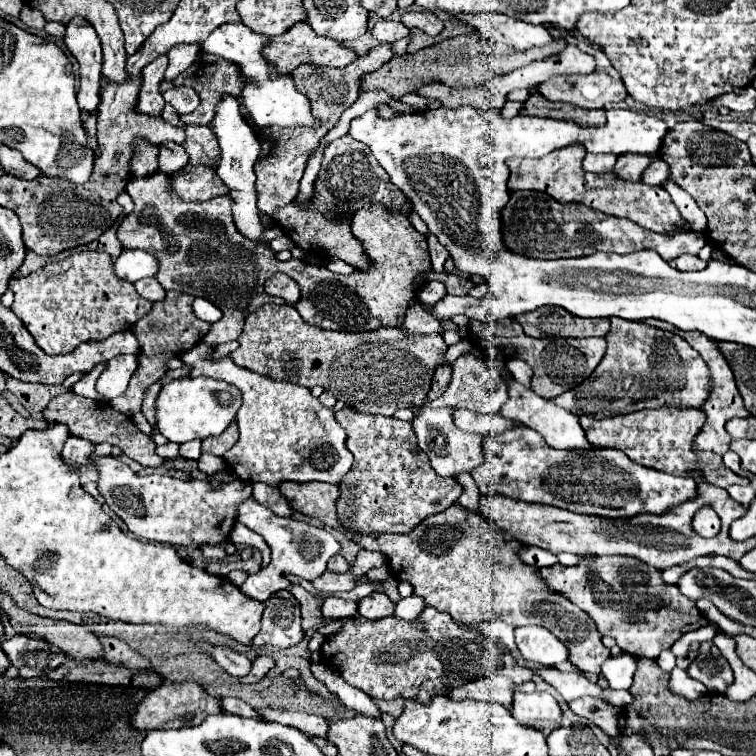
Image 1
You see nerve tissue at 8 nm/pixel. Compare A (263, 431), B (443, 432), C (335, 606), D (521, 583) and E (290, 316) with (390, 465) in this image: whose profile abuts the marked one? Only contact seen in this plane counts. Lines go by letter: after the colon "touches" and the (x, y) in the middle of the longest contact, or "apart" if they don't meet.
A: touches (346, 447)
B: touches (426, 454)
C: apart
D: touches (380, 532)
E: touches (367, 412)

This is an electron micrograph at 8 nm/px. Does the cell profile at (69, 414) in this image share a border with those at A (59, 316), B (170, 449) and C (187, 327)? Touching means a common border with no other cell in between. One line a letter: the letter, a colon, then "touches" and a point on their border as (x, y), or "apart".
A: apart
B: touches (159, 455)
C: touches (118, 410)

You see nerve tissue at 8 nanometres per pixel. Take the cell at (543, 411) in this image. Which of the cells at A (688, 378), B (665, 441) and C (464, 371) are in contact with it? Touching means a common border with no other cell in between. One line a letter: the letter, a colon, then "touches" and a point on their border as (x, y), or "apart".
A: touches (564, 408)
B: touches (585, 433)
C: touches (507, 400)

